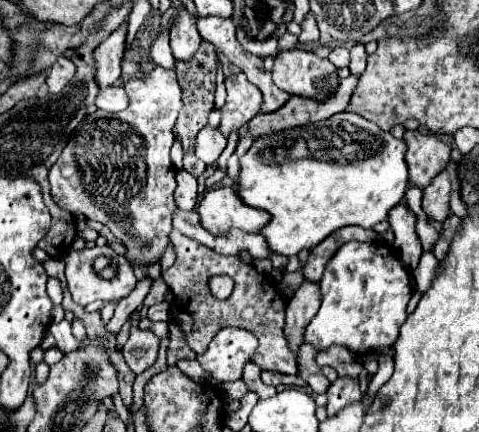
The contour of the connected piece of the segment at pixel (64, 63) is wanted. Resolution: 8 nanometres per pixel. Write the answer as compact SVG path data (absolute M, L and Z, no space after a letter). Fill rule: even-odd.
M60 56L56 60L56 64L50 68L48 78L46 78L46 84L48 84L50 92L58 94L60 90L64 90L70 84L70 80L72 80L74 74L76 74L74 62L70 58L66 58L66 56Z

